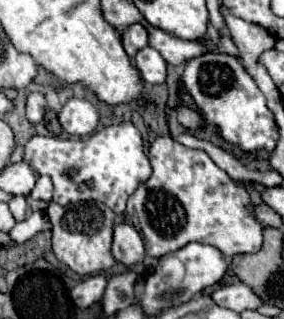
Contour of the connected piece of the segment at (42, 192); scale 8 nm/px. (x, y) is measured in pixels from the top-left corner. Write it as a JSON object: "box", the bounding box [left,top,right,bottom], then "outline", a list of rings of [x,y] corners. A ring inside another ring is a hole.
{"box":[29,175,53,201],"outline":[[[41,175],[37,179],[37,185],[33,187],[33,191],[29,193],[31,199],[41,199],[41,201],[51,201],[51,193],[53,193],[53,183],[49,177]]]}

